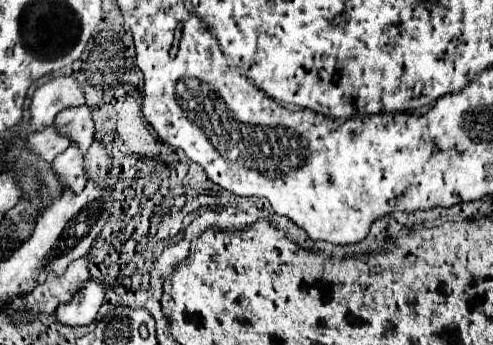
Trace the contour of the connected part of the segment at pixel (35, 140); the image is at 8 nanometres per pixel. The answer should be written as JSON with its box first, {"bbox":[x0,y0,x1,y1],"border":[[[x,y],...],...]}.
{"bbox":[25,127,71,163],"border":[[[47,127],[41,133],[33,133],[25,139],[25,147],[35,151],[47,163],[51,163],[59,153],[63,153],[67,145],[71,145],[71,141],[67,137],[61,137],[53,127]]]}

